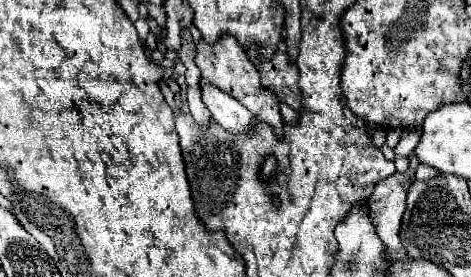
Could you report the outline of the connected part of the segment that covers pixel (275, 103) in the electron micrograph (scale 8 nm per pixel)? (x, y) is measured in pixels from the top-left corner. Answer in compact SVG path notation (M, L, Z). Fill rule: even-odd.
M222 36L222 40L220 40L218 44L206 44L206 42L202 40L202 42L196 46L196 52L198 52L198 54L196 54L196 64L198 64L198 68L202 70L202 76L204 76L210 84L214 84L216 88L220 88L220 90L224 90L226 94L234 96L240 104L244 104L250 112L254 112L254 116L256 116L260 122L268 122L268 124L274 128L274 132L276 132L278 138L284 136L284 132L282 132L284 120L282 120L282 116L280 116L280 100L278 100L278 96L276 96L274 92L270 92L268 88L262 86L258 70L256 70L254 64L248 60L244 48L242 48L232 36Z

